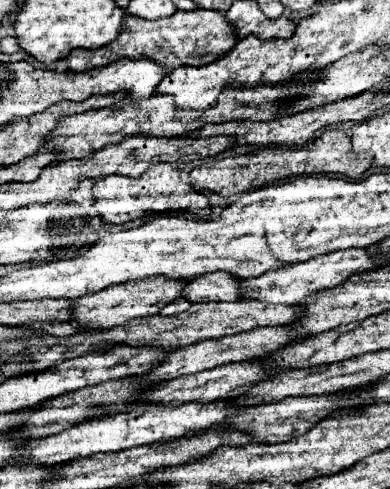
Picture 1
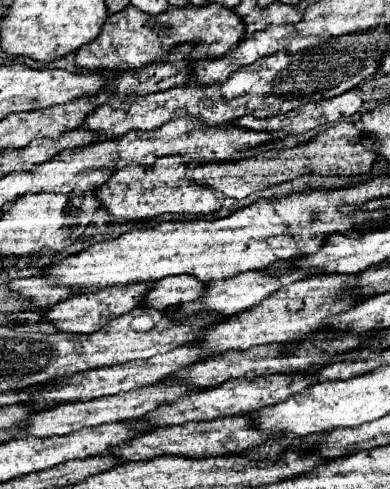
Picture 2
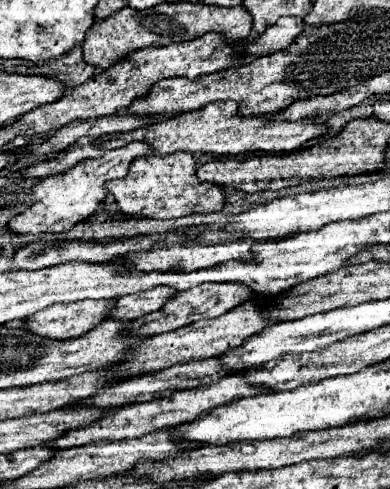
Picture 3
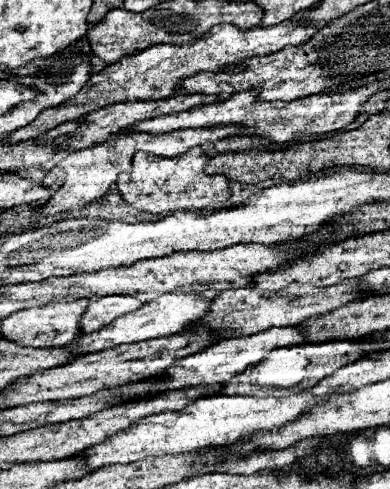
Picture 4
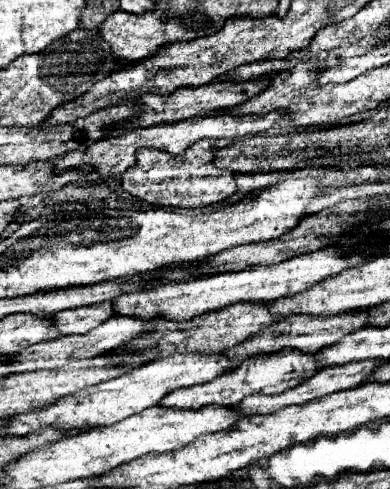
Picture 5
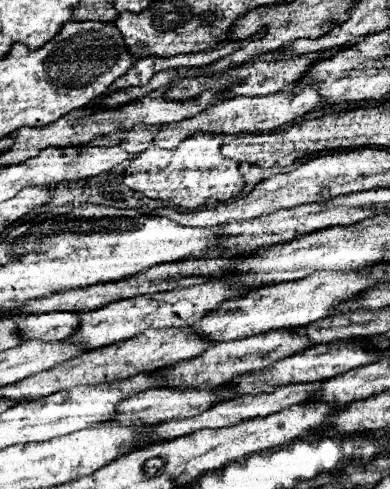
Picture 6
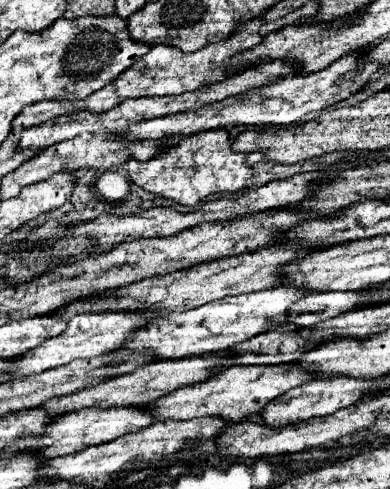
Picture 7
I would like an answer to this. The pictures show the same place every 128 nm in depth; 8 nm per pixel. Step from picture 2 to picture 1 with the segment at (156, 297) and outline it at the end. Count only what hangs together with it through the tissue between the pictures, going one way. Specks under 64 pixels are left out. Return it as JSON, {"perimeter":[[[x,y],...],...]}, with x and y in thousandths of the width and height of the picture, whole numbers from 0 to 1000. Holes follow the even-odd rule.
{"perimeter":[[[544,556],[492,569],[472,589],[472,609],[492,618],[605,618],[621,609],[621,573],[585,556]]]}

